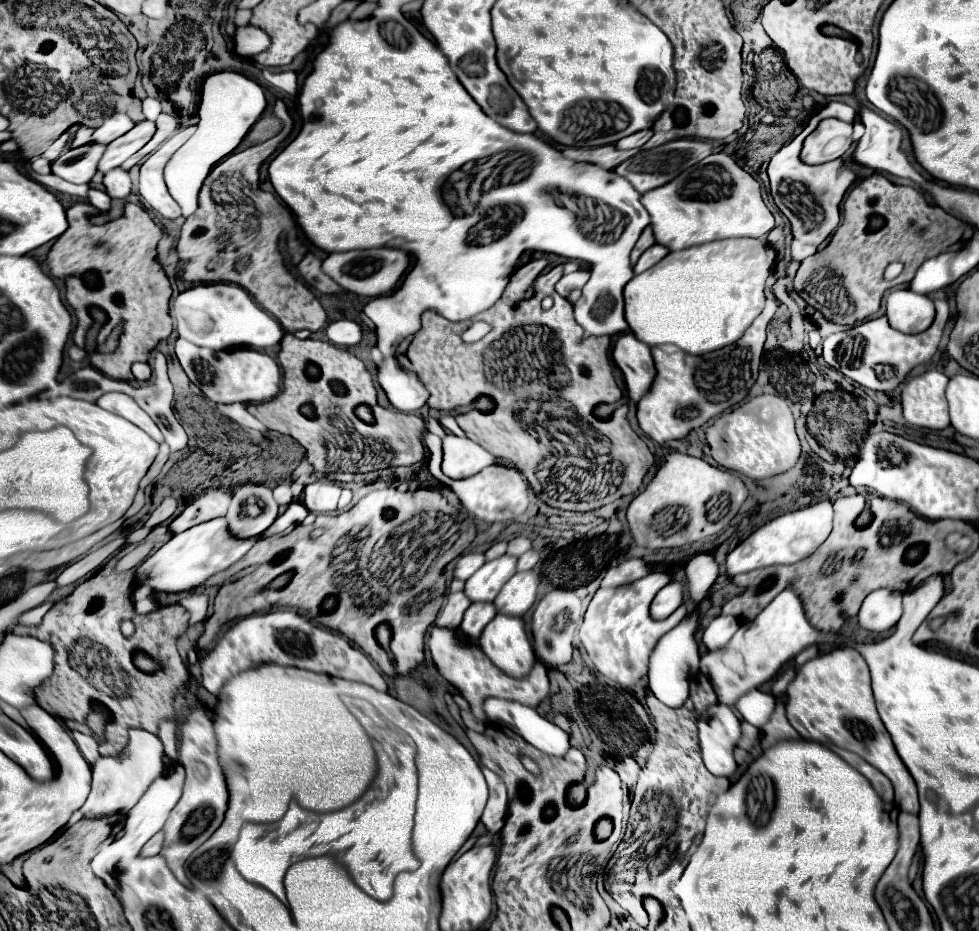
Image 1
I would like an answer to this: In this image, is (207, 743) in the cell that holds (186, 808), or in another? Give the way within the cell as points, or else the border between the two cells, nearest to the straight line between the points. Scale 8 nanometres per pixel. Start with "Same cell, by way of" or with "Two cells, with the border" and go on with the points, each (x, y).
Same cell, by way of (210, 783), (212, 758)

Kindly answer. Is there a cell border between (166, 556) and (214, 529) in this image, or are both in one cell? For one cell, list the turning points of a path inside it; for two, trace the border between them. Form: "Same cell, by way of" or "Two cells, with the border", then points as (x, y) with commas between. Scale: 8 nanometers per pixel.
Same cell, by way of (173, 556)

